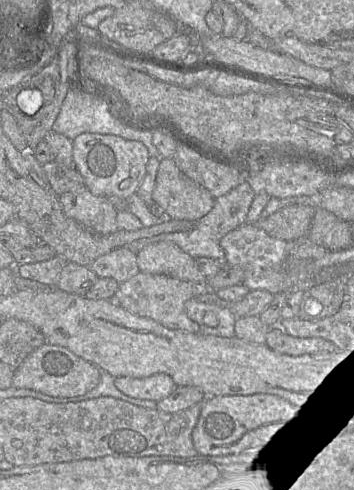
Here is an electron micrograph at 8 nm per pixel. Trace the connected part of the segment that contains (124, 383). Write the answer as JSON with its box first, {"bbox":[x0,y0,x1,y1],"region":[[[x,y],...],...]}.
{"bbox":[115,373,178,402],"region":[[[164,373],[146,378],[118,377],[115,379],[115,385],[127,396],[156,402],[167,398],[178,387],[173,379]]]}

